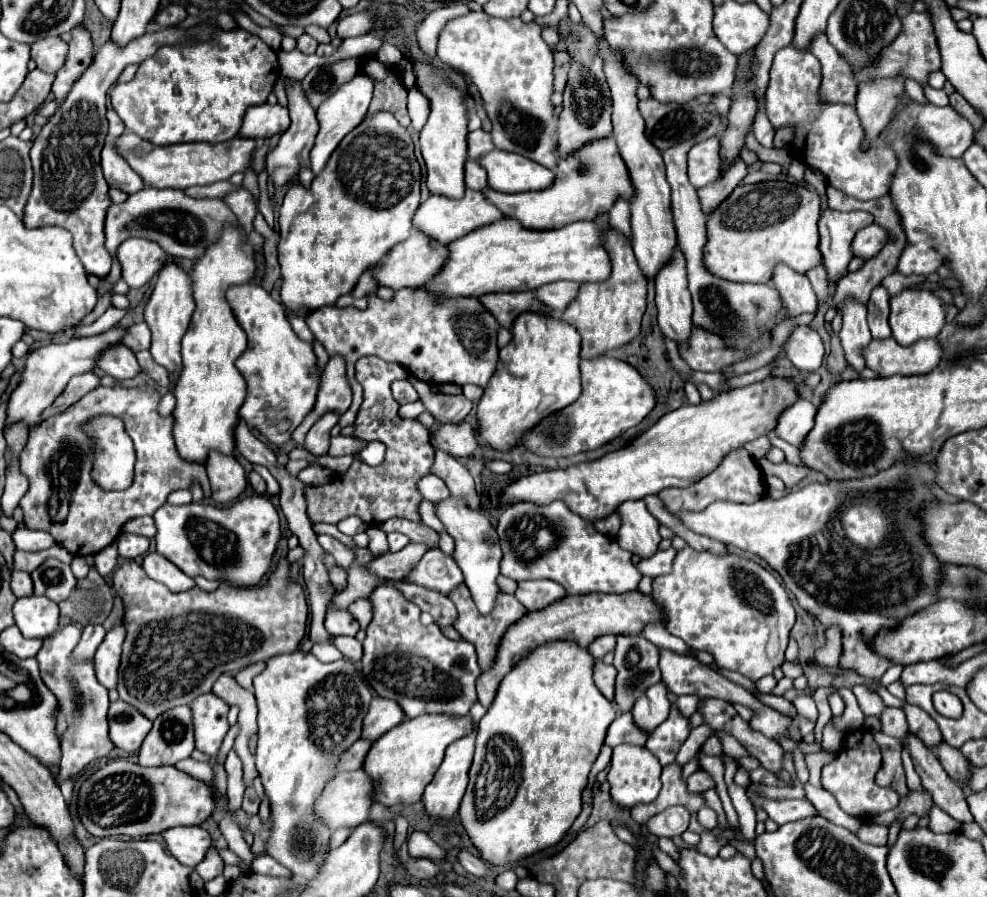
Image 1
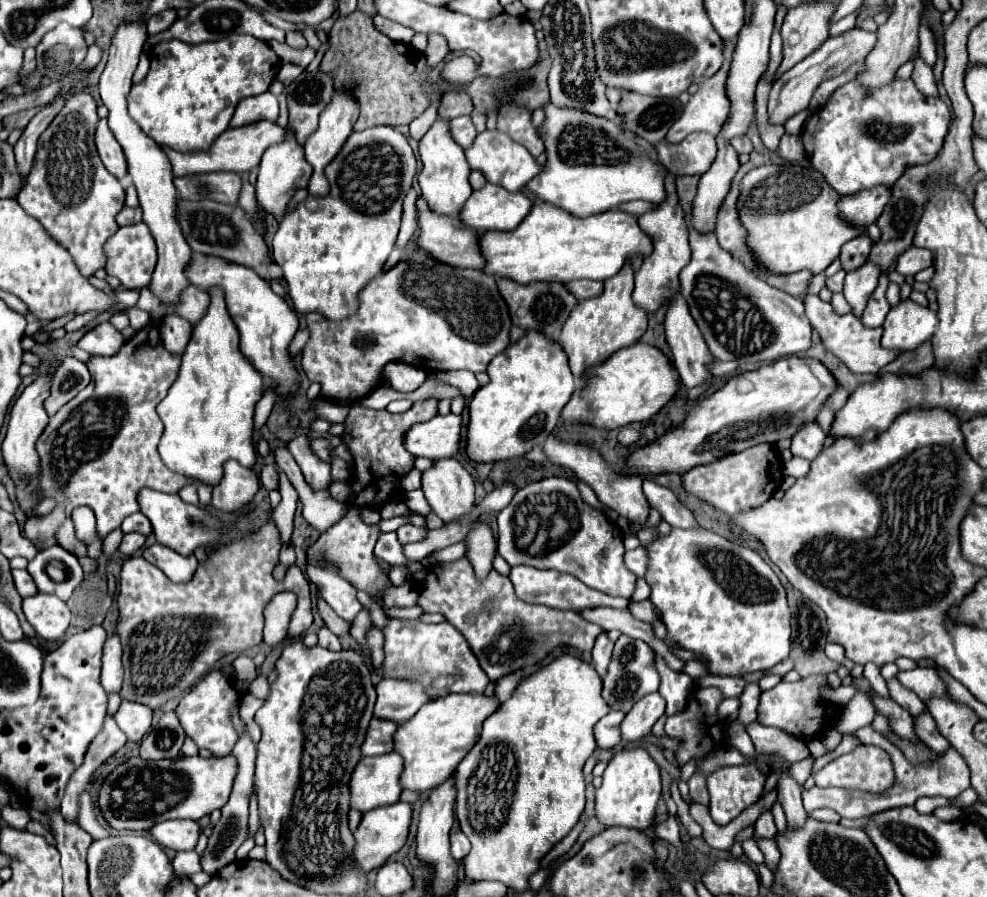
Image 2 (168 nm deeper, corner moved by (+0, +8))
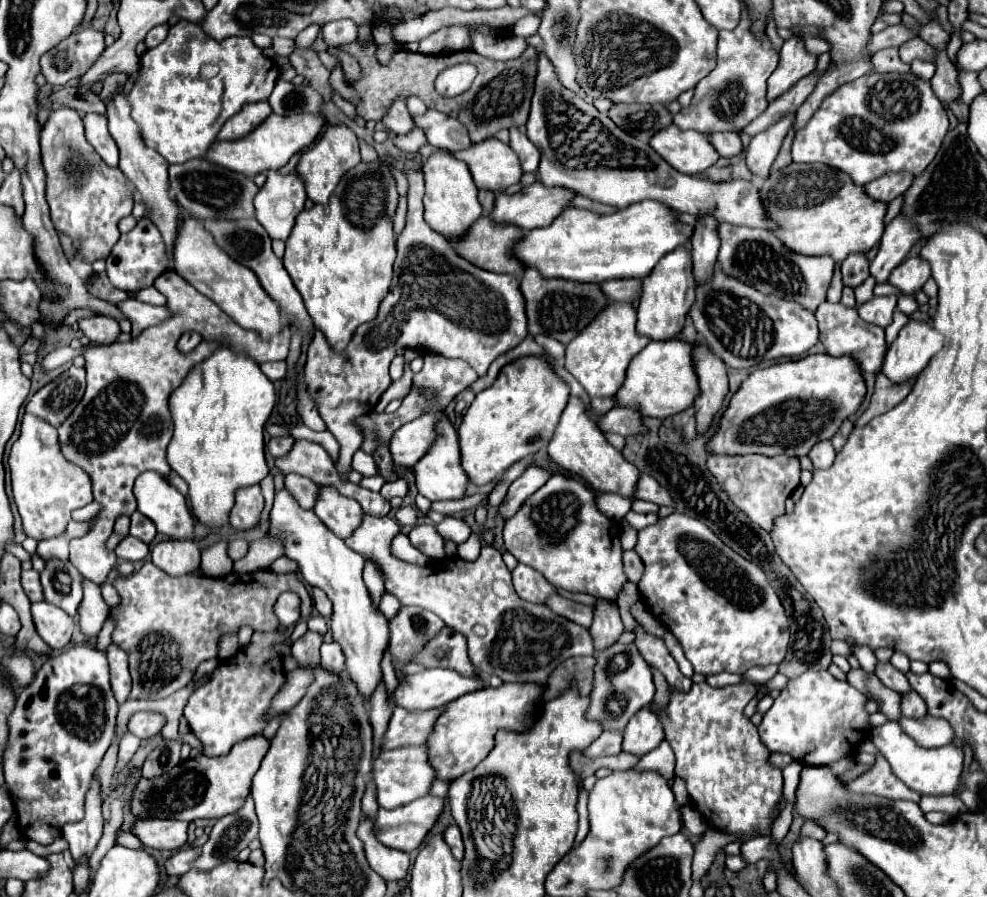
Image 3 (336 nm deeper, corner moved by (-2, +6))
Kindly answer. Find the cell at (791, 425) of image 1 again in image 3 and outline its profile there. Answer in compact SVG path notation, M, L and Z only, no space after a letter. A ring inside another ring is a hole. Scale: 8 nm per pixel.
M819 441L809 451L809 459L815 469L827 469L833 463L833 457L835 457L835 449L831 441Z

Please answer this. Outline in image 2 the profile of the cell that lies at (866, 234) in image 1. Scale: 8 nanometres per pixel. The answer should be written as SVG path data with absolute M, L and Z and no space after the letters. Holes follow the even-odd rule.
M867 233L847 241L843 247L841 247L841 255L839 255L839 261L841 261L841 267L843 271L855 271L859 269L865 261L867 261L867 255L871 251L871 239L867 237Z

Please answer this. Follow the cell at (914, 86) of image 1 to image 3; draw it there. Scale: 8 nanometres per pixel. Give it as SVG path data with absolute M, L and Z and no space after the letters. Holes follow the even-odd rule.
M895 47L875 53L871 57L871 65L873 65L873 69L869 71L871 75L873 73L903 73L903 71L909 71L909 65L901 61Z

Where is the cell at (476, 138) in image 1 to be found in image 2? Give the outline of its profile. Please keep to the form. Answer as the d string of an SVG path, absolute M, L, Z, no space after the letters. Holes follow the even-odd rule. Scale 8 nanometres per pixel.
M461 115L461 117L455 117L449 121L449 131L451 131L451 137L463 147L471 147L477 131L475 131L475 125L471 121L469 115Z

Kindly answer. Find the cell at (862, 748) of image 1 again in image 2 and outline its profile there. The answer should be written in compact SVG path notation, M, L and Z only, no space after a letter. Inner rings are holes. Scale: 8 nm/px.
M861 745L855 751L827 763L815 775L815 783L819 787L843 787L843 789L861 789L861 791L881 793L893 785L893 765L891 765L889 755L883 749L873 747L873 745Z

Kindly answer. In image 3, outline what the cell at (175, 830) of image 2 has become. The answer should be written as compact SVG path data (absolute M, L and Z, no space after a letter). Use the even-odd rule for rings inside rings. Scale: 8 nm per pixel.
M145 819L135 821L133 833L147 847L177 851L187 845L187 827L187 821L177 819Z

